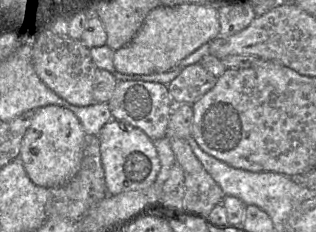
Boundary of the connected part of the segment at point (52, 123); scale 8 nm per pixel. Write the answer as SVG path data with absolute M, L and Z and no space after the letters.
M47 105L36 109L20 148L19 158L29 179L37 186L53 188L66 184L79 171L87 135L69 109Z

